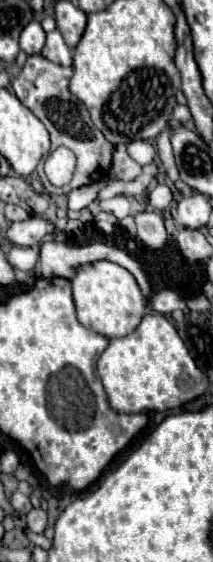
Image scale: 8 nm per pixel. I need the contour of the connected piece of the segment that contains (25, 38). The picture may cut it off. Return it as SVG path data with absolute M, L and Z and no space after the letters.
M32 20L24 30L22 30L22 36L20 36L20 48L26 52L26 54L40 54L46 38L44 38L44 30L40 26L40 22Z

